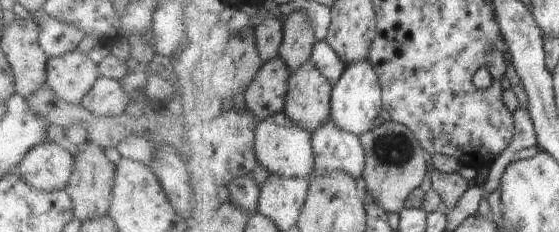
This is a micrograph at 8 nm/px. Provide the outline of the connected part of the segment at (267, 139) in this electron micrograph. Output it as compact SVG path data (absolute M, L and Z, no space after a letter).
M286 111L259 122L255 131L258 161L271 172L271 175L278 174L289 178L304 177L311 181L316 169L316 156L313 135L309 131L301 128Z

